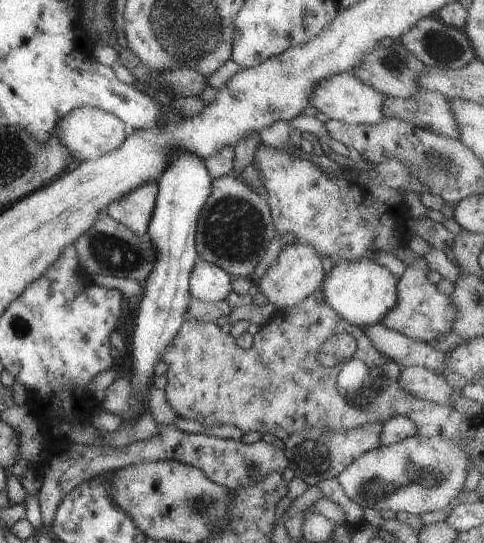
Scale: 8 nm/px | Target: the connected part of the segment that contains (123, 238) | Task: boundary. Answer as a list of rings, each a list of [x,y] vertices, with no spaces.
[[[106,209],[101,210],[93,225],[78,237],[76,245],[80,267],[99,277],[112,275],[145,281],[154,266],[155,252],[149,234],[137,235],[115,221]]]

